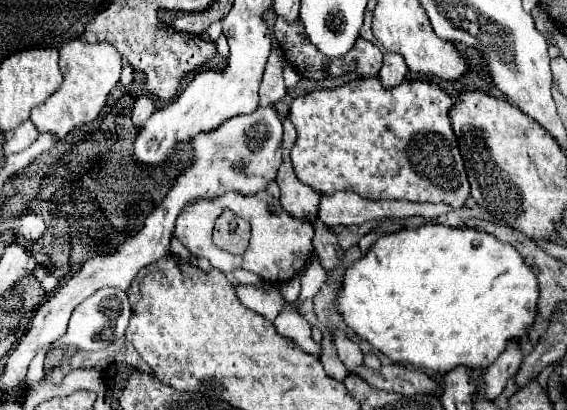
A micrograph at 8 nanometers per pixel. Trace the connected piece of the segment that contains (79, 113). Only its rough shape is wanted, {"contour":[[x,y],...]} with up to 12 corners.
{"contour":[[110,43],[60,49],[58,91],[34,107],[38,133],[90,123],[120,79]]}

